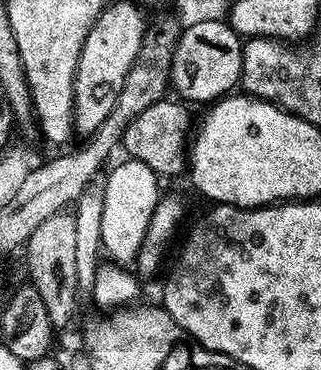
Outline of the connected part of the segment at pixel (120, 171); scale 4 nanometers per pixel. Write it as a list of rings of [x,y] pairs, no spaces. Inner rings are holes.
[[[122,158],[122,161],[107,174],[102,184],[105,216],[100,221],[101,247],[111,261],[130,266],[138,259],[138,249],[146,235],[152,214],[156,210],[160,193],[160,178],[144,162]]]

